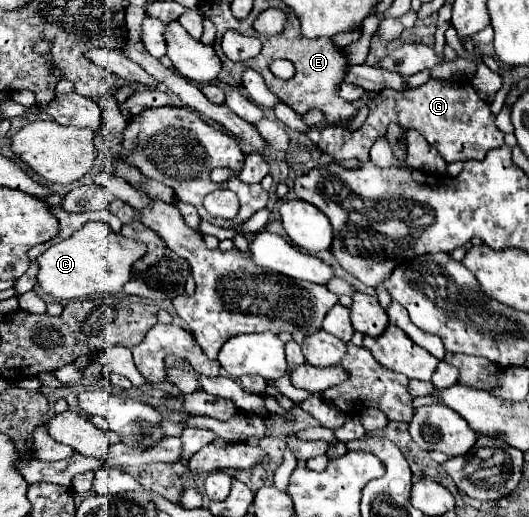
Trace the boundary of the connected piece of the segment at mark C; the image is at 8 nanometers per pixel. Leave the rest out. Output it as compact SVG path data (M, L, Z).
M89 221L77 229L69 239L51 245L37 257L37 283L53 301L83 299L93 293L121 293L123 285L131 279L133 263L145 255L145 245L115 235L105 223Z

